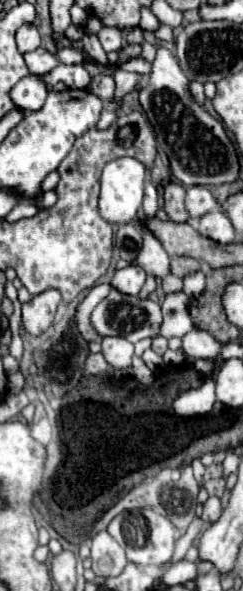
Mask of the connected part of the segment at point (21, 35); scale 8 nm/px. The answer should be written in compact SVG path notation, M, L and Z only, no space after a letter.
M23 24L17 30L17 48L19 48L21 54L37 50L39 44L41 44L41 36L39 36L39 32L33 24Z

